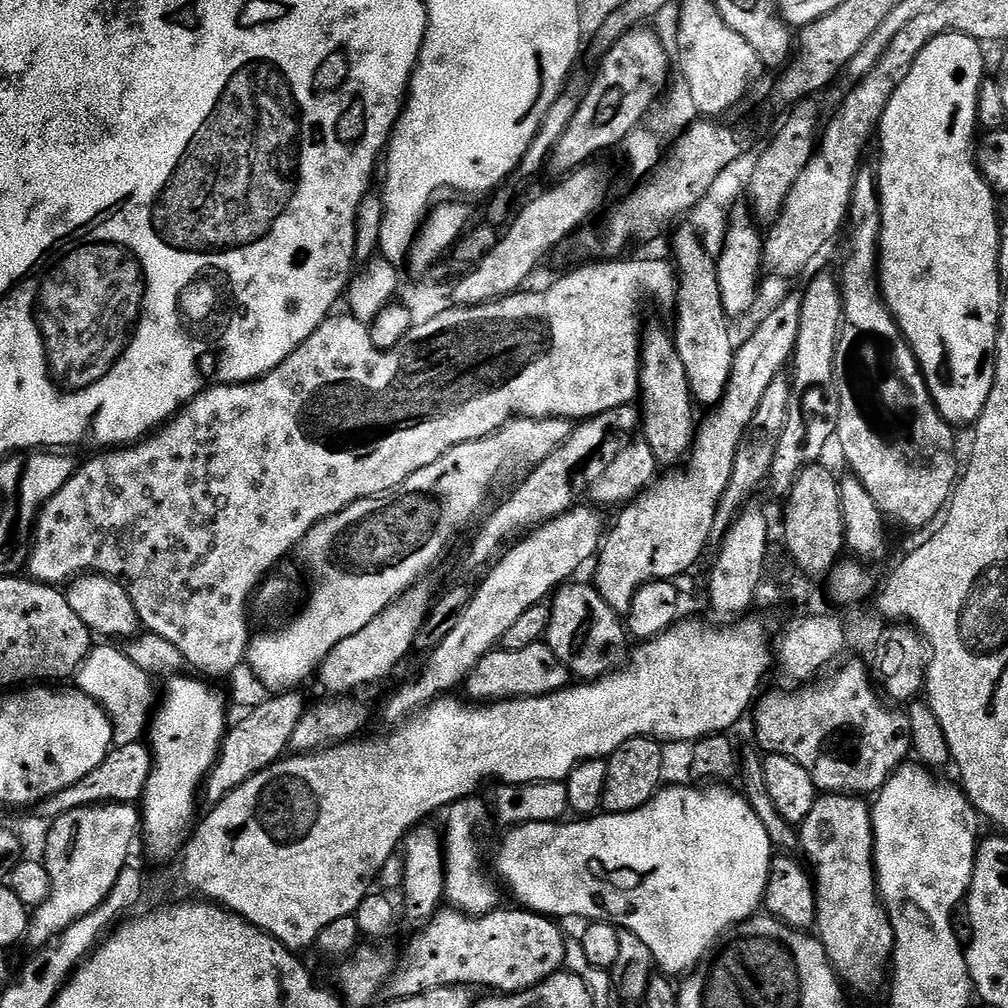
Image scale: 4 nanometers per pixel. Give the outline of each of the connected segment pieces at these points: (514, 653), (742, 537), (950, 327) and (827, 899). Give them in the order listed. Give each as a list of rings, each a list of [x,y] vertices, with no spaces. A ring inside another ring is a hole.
[[[547,643],[526,646],[526,650],[493,650],[485,654],[476,664],[476,670],[468,675],[467,695],[476,702],[518,700],[522,696],[548,696],[569,687],[570,676]]]
[[[749,502],[740,510],[728,533],[719,541],[720,553],[712,564],[712,581],[708,584],[708,600],[712,603],[712,612],[720,622],[745,615],[748,607],[753,607],[755,590],[765,583],[764,563],[768,560],[768,516],[757,502]]]
[[[944,32],[934,38],[914,59],[910,72],[902,84],[894,90],[890,102],[880,119],[878,144],[880,140],[880,259],[878,261],[878,287],[884,298],[884,305],[892,313],[900,333],[908,340],[910,351],[916,355],[916,361],[925,369],[936,368],[935,380],[928,389],[932,401],[944,419],[953,426],[959,424],[975,425],[979,420],[990,390],[996,377],[996,339],[1000,333],[1000,216],[996,213],[998,197],[984,180],[978,163],[978,117],[980,115],[980,86],[986,79],[984,73],[984,52],[979,40],[968,37],[965,33]]]
[[[824,794],[819,797],[810,814],[799,825],[800,848],[808,855],[807,863],[816,885],[815,935],[824,943],[832,969],[841,983],[860,994],[872,994],[886,974],[896,931],[892,929],[892,916],[886,911],[876,887],[876,867],[872,861],[872,810],[869,801],[856,794]]]

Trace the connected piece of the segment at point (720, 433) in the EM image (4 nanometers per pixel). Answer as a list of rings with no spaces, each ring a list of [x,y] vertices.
[[[788,299],[777,303],[749,340],[736,349],[724,396],[705,420],[703,417],[683,467],[665,471],[665,476],[663,473],[653,480],[635,500],[619,509],[620,517],[613,528],[611,525],[594,560],[596,593],[617,614],[628,613],[634,594],[642,586],[655,580],[675,581],[703,558],[740,443],[754,422],[754,414],[758,414],[758,406],[762,406],[762,398],[766,398],[766,390],[770,390],[770,382],[785,371],[784,363],[789,363],[796,351],[800,300]]]

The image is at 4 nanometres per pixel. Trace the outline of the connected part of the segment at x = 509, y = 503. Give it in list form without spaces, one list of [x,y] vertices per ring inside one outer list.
[[[623,404],[614,410],[606,410],[602,414],[579,421],[569,431],[568,437],[547,456],[541,464],[531,469],[532,473],[489,514],[483,517],[484,525],[472,542],[472,549],[464,556],[464,572],[468,576],[479,577],[488,571],[502,553],[513,542],[519,541],[525,534],[537,529],[541,524],[558,518],[563,512],[577,507],[576,488],[572,479],[576,471],[599,450],[607,438],[608,432],[632,432],[641,427],[642,416],[635,412],[632,404]]]

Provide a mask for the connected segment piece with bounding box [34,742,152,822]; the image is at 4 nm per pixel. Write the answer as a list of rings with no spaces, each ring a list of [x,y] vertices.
[[[137,742],[121,748],[113,747],[103,753],[104,761],[101,764],[93,763],[88,772],[78,778],[78,782],[57,787],[50,798],[41,800],[35,805],[37,812],[45,822],[57,820],[62,814],[70,814],[70,810],[90,808],[106,804],[135,805],[143,797],[144,787],[152,773],[152,753],[149,745]]]

